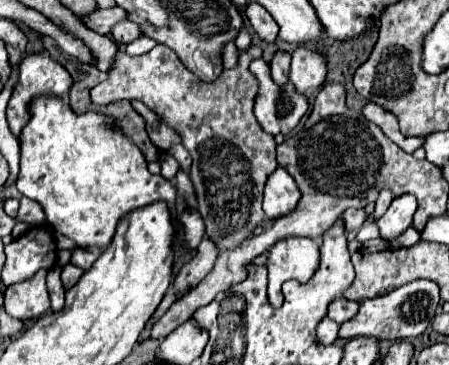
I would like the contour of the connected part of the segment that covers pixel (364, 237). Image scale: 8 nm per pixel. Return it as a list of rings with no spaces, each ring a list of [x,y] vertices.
[[[366,221],[359,229],[356,240],[360,243],[363,243],[370,239],[381,238],[377,225],[371,223],[372,222],[370,221]]]

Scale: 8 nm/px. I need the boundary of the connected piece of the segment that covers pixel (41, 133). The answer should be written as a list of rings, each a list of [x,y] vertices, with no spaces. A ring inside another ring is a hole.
[[[39,96],[37,104],[31,104],[31,120],[21,132],[19,146],[21,170],[15,184],[17,190],[23,196],[39,202],[43,206],[47,222],[57,232],[71,238],[79,248],[107,248],[115,236],[119,220],[125,214],[137,208],[145,208],[157,200],[165,200],[169,210],[173,212],[173,218],[177,220],[175,186],[163,176],[153,176],[147,170],[143,152],[135,144],[131,144],[131,140],[125,140],[125,136],[117,132],[113,120],[103,114],[85,112],[79,116],[61,98]]]

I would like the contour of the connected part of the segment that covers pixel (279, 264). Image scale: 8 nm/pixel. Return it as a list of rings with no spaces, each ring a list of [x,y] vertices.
[[[285,238],[269,248],[269,302],[273,308],[283,306],[281,284],[285,280],[309,280],[319,268],[319,242],[313,238]]]

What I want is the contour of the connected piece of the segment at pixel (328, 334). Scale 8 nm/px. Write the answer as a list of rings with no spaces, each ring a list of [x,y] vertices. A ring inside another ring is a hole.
[[[323,318],[321,324],[317,326],[317,338],[321,344],[333,344],[337,340],[337,332],[339,332],[339,324],[329,318]]]

